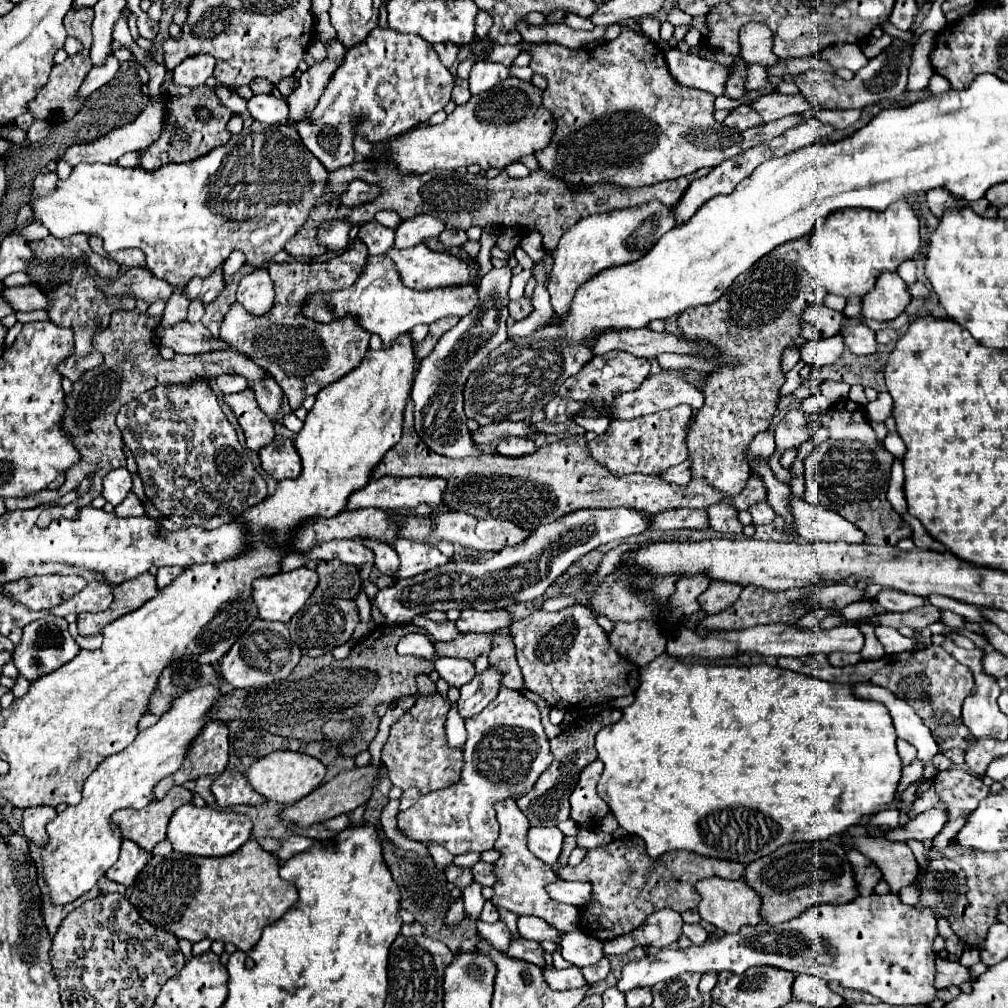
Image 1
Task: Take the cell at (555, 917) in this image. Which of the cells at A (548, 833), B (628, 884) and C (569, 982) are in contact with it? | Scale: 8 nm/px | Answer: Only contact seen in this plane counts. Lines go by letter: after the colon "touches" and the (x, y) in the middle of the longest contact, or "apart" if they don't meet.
A: touches (532, 852)
B: touches (577, 918)
C: apart

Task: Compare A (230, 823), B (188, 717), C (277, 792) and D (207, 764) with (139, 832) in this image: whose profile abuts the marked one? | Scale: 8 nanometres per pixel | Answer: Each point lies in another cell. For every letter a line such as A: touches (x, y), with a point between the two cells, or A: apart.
A: touches (172, 815)
B: touches (126, 808)
C: apart
D: touches (168, 791)

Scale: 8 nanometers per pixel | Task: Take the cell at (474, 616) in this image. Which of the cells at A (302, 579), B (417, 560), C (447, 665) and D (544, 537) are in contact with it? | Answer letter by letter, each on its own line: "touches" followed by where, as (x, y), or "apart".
A: apart
B: apart
C: apart
D: touches (482, 610)

